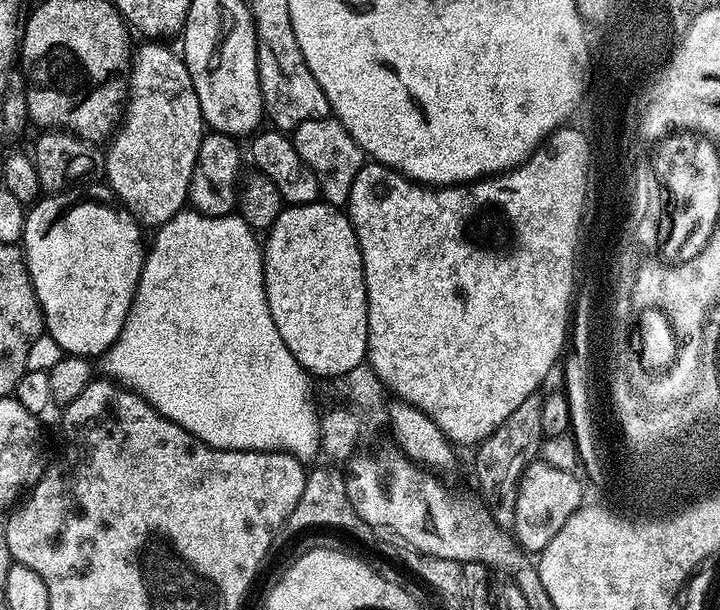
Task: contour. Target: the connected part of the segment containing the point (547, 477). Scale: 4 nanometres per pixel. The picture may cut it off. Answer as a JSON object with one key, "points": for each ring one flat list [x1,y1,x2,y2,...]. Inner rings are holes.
{"points":[[537,458,526,466,526,470,520,475,512,523,514,539,525,552,543,552,550,538,554,538,554,534,558,534,558,530,562,530,562,526,566,526,569,518,582,507,583,500,580,499,584,492,576,478,576,472,558,470,558,466,550,466,543,458]]}

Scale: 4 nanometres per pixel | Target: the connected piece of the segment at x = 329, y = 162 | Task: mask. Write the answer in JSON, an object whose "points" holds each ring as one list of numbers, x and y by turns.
{"points":[[329,118,302,122,298,127,291,129,290,139,302,162,306,162,310,170,314,170,314,178,318,178,323,203,347,205,350,186,354,186,354,178,358,178,358,170,366,163,366,157,351,134,340,125,340,121]]}

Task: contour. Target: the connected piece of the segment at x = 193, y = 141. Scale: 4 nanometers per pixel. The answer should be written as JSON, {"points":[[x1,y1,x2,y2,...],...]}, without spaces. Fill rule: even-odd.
{"points":[[144,42,141,48,139,45,135,49,132,74,128,78,126,111,118,131,107,145,108,152,106,148,106,155,102,160,102,172,103,175,108,175,107,187,111,195,121,200,119,203,123,211,130,213,137,224,149,230,155,230,165,224,188,204,188,186,194,174,198,146,206,131,202,106,198,106,198,94,194,94,194,82,188,68,183,59,177,53,175,56,164,44,167,43]]}

